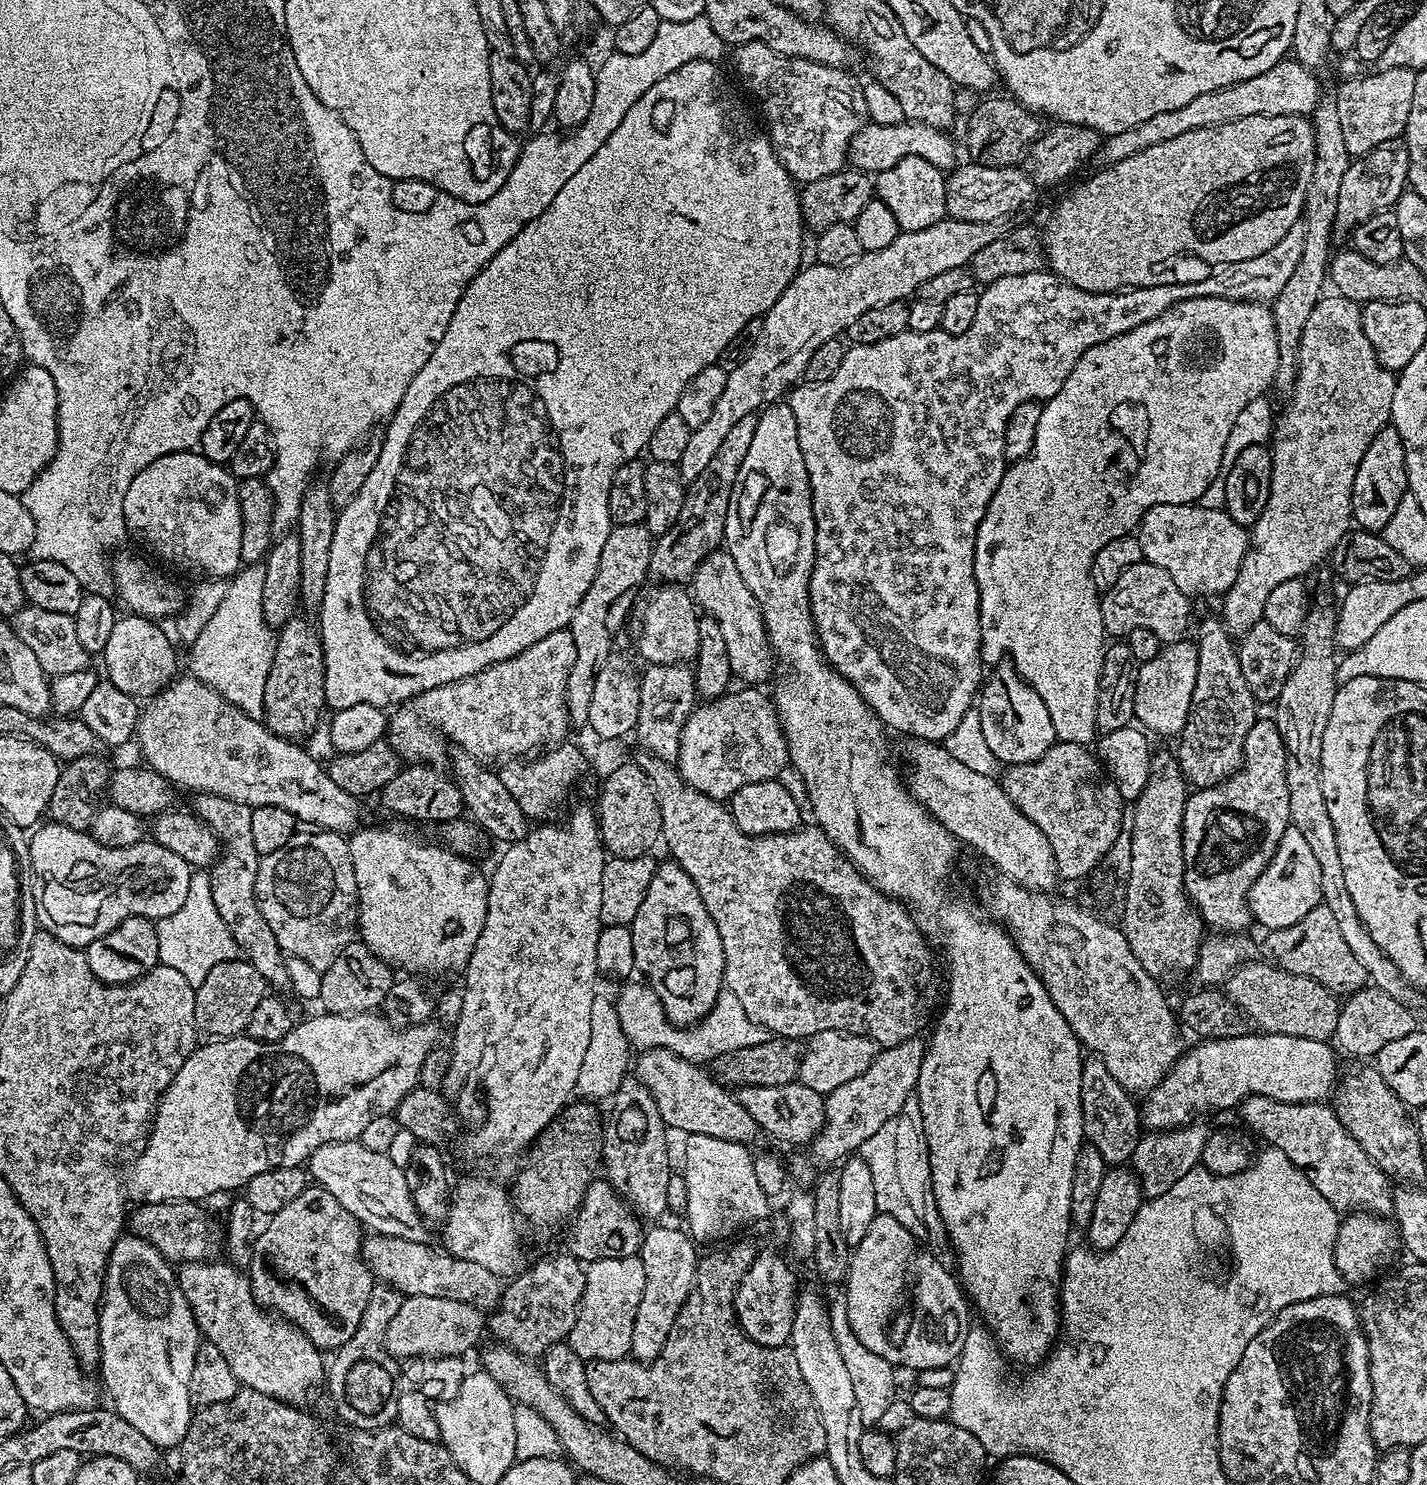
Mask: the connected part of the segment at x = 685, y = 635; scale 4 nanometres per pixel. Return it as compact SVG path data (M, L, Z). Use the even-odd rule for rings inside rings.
M665 583L652 596L640 620L636 648L648 664L683 664L695 661L698 654L698 605L683 587Z

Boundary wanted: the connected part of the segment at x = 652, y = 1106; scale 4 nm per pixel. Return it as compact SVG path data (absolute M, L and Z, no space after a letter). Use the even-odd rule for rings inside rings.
M625 1078L610 1097L611 1104L612 1109L606 1112L602 1124L602 1154L609 1160L612 1181L636 1200L645 1221L659 1221L656 1219L669 1211L666 1186L674 1166L668 1161L669 1133L662 1122L662 1114L658 1114L658 1102L650 1098L650 1090L646 1090L640 1080Z

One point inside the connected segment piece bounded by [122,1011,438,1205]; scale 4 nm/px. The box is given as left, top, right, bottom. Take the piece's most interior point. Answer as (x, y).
(239, 1107)

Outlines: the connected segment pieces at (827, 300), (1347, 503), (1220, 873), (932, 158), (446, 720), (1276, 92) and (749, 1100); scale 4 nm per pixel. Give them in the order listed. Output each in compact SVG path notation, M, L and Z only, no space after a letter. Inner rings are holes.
M945 218L934 222L934 226L926 226L926 230L901 232L898 238L894 238L894 242L890 242L890 246L873 252L863 251L858 259L846 266L826 266L812 262L809 263L809 268L808 265L801 267L796 277L790 282L790 286L782 290L778 302L774 302L774 306L770 306L770 310L762 318L762 330L750 354L746 354L746 358L742 358L742 362L738 362L738 366L734 366L734 370L728 373L726 387L723 388L722 395L718 397L718 403L714 406L714 414L710 414L709 420L702 426L693 428L690 443L687 444L678 465L680 477L685 482L698 478L698 474L706 470L706 465L717 452L718 445L726 438L726 433L740 419L746 418L746 414L759 413L767 409L769 404L777 403L803 377L806 362L810 362L814 350L818 350L822 342L830 342L841 334L847 333L850 322L854 322L858 314L866 314L866 310L874 310L874 306L882 306L882 302L907 301L915 297L918 286L922 286L926 278L935 278L936 275L942 274L942 270L954 270L971 265L974 254L978 254L982 246L994 242L994 238L1003 236L1005 231L1005 225L1000 222L983 224L982 222L962 222Z
M1325 294L1320 297L1320 301L1316 303L1314 310L1310 310L1310 318L1306 321L1306 330L1302 330L1298 362L1296 363L1296 381L1290 389L1289 395L1292 397L1289 398L1284 413L1281 416L1279 413L1270 441L1272 481L1268 491L1268 501L1258 518L1258 522L1251 525L1250 547L1242 566L1238 570L1238 578L1234 582L1234 586L1230 586L1230 590L1223 593L1222 596L1222 601L1224 600L1224 612L1222 611L1224 626L1233 634L1243 634L1246 630L1250 630L1250 626L1254 626L1259 620L1263 620L1266 598L1270 594L1270 590L1274 590L1274 586L1278 586L1282 582L1307 577L1307 572L1315 564L1320 564L1323 560L1325 563L1331 557L1334 546L1338 546L1338 541L1353 527L1352 491L1354 490L1354 474L1358 474L1358 462L1362 462L1362 454L1366 454L1366 446L1370 446L1370 442L1374 442L1374 434L1378 434L1378 430L1382 430L1391 421L1394 386L1396 385L1396 376L1390 370L1383 368L1378 362L1378 358L1374 354L1374 346L1370 346L1370 338L1366 338L1366 330L1362 330L1360 309L1361 305L1348 300L1344 296Z
M1258 718L1254 726L1250 726L1250 734L1246 734L1244 739L1244 760L1240 768L1228 780L1214 785L1212 788L1198 788L1189 795L1187 802L1184 804L1184 813L1182 814L1182 858L1184 859L1184 891L1188 893L1188 899L1192 902L1192 907L1196 909L1201 921L1208 924L1212 930L1223 930L1228 934L1240 934L1245 931L1247 924L1253 923L1252 911L1248 908L1248 895L1250 886L1266 870L1270 858L1278 850L1278 842L1282 842L1282 834L1290 827L1292 819L1290 818L1290 790L1286 790L1286 746L1282 742L1282 734L1278 730L1275 719Z
M869 122L852 139L852 145L848 147L848 160L851 167L869 174L890 170L890 166L894 166L894 162L900 162L907 156L926 158L926 162L930 162L942 170L951 170L957 167L958 159L956 160L956 144L948 135L949 133L945 129L919 122L905 122L894 126Z
M559 628L554 630L554 634L546 634L546 638L534 642L534 646L522 650L514 658L491 664L478 674L464 676L461 680L434 686L434 690L426 690L404 701L393 711L396 713L388 716L388 745L404 762L431 761L431 756L436 752L436 732L449 736L455 747L466 750L481 762L524 758L537 750L555 746L565 739L564 731L570 728L566 710L566 678L570 674L570 666L574 666L575 657L574 634L568 628Z
M1295 58L1279 60L1270 70L1257 74L1255 78L1246 78L1237 84L1231 84L1218 90L1210 90L1206 94L1198 94L1186 106L1178 106L1178 110L1166 110L1162 114L1154 114L1154 118L1146 118L1146 122L1138 122L1138 126L1130 126L1130 130L1122 130L1122 134L1107 137L1101 143L1098 160L1107 166L1122 162L1122 158L1130 158L1130 154L1138 154L1138 150L1146 150L1146 146L1158 146L1158 142L1166 142L1169 138L1178 138L1178 134L1186 134L1186 130L1213 128L1226 122L1235 122L1251 115L1296 115L1307 117L1320 101L1322 89L1316 81L1317 73L1311 68L1304 68Z
M793 1082L782 1086L746 1086L735 1093L736 1101L743 1106L746 1114L754 1118L757 1129L769 1132L776 1140L785 1140L788 1144L807 1145L822 1130L824 1125L824 1098L825 1093L810 1090L810 1086Z

